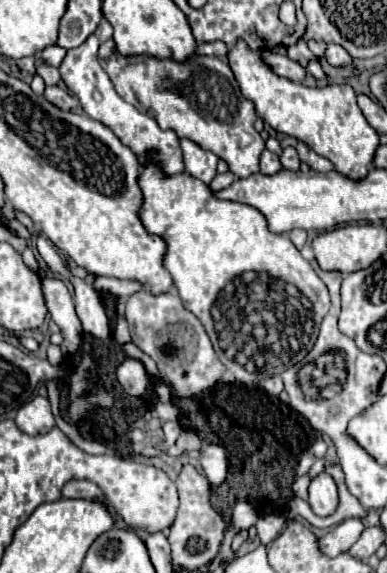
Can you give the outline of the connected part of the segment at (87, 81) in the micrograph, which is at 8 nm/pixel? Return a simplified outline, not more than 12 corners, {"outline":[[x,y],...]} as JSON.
{"outline":[[92,34],[60,64],[90,118],[166,176],[184,172],[176,132],[118,96]]}

